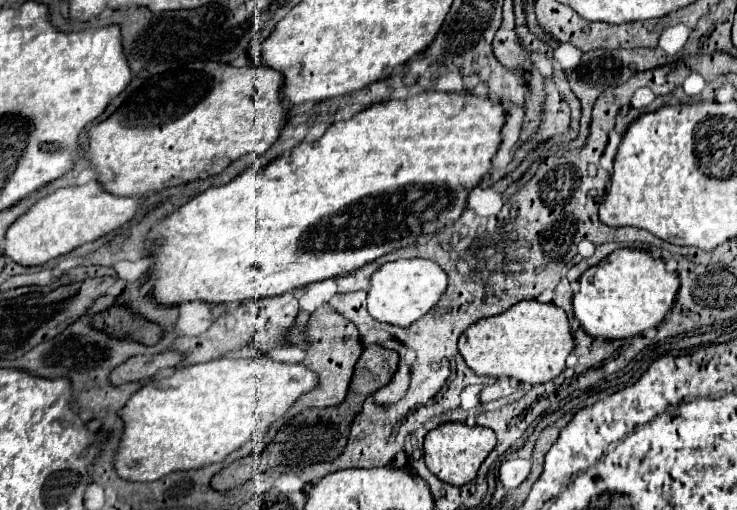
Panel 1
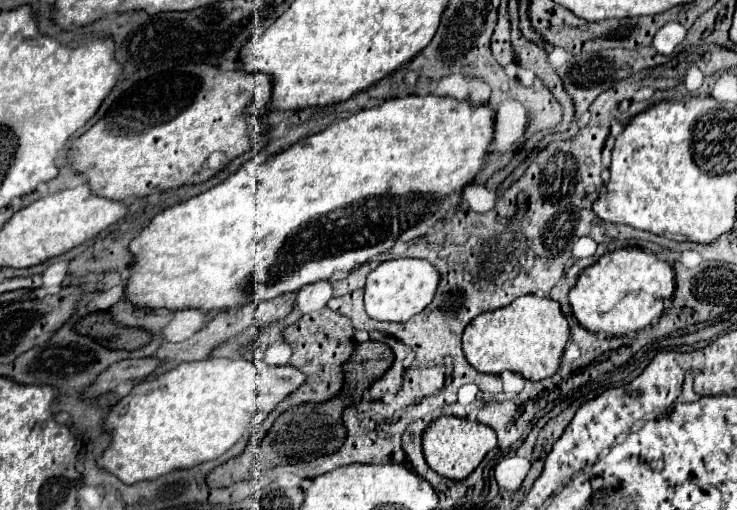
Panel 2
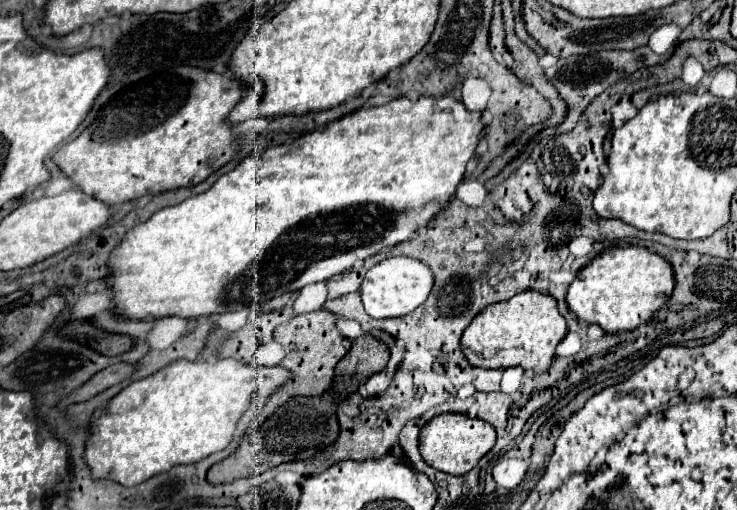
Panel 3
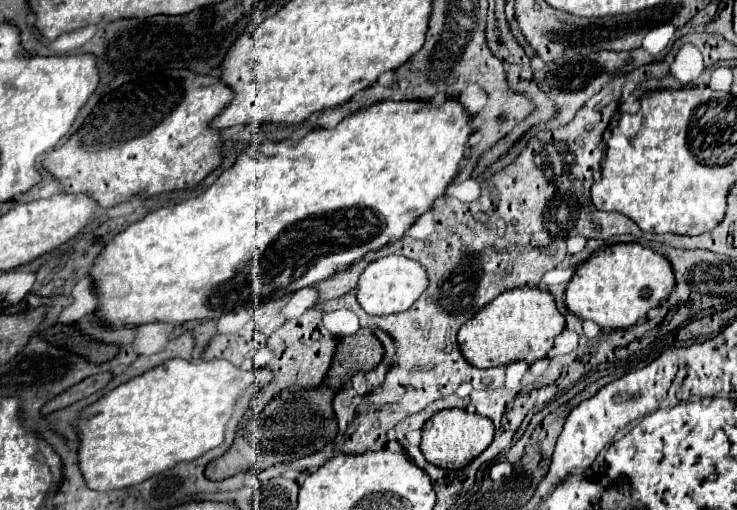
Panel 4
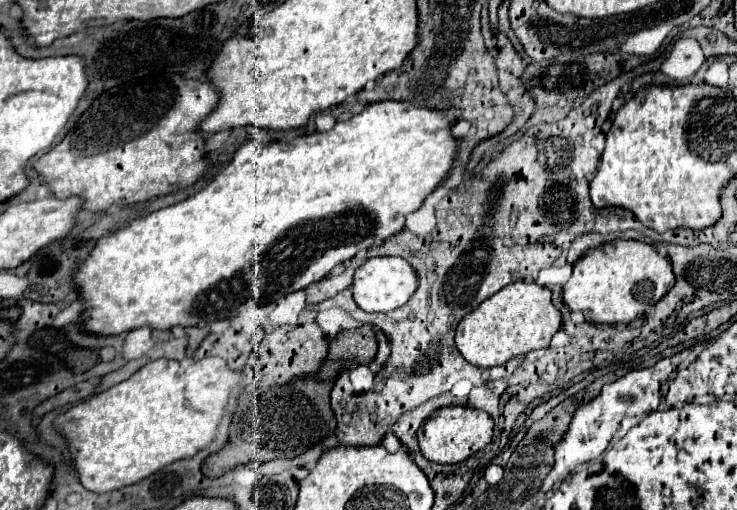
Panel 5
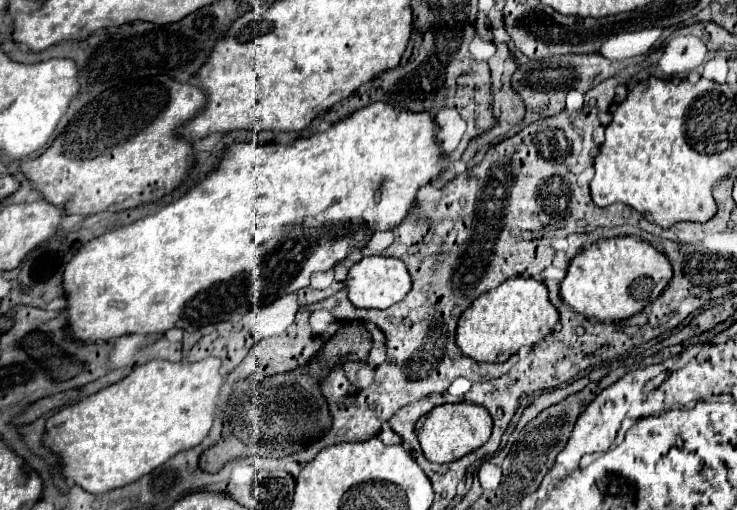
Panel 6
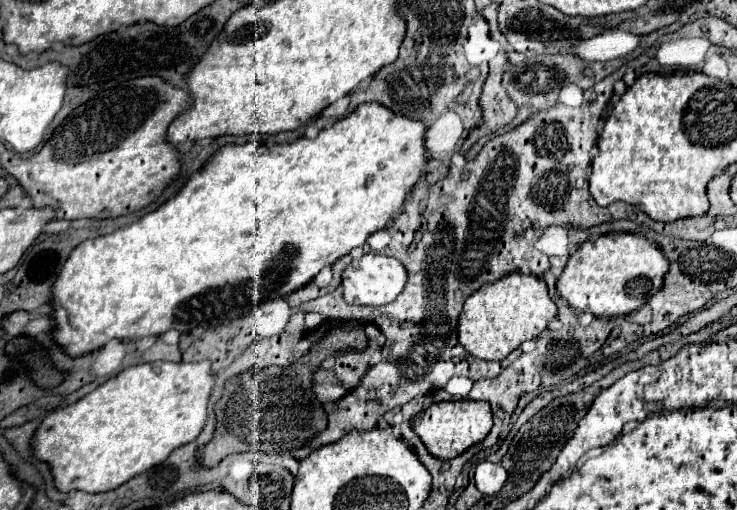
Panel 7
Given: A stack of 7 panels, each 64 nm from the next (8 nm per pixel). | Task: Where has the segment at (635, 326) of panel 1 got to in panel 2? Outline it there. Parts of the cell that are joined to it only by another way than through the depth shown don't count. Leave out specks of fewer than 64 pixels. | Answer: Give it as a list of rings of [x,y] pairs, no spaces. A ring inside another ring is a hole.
[[[618,248],[610,254],[600,256],[592,266],[588,266],[578,276],[576,284],[570,288],[568,300],[574,316],[584,328],[588,328],[590,332],[604,332],[606,336],[622,336],[648,328],[654,320],[658,320],[660,314],[664,312],[664,300],[672,298],[674,288],[676,288],[674,270],[668,262],[658,260],[656,254],[648,254],[640,248]]]

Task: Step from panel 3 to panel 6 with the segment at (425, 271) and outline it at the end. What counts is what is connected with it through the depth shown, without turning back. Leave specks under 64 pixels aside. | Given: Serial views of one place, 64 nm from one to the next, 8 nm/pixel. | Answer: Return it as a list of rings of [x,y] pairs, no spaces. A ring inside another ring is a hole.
[[[364,256],[358,264],[354,264],[348,270],[346,288],[348,288],[348,300],[358,308],[390,308],[392,304],[400,302],[412,286],[410,274],[406,264],[400,258],[388,258],[388,256]]]

